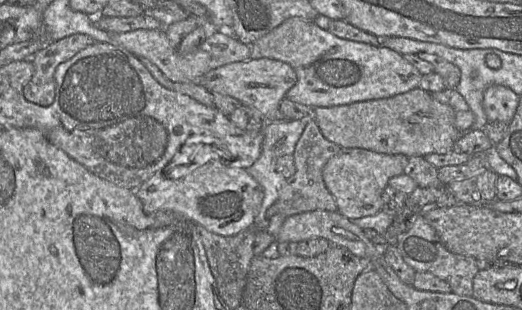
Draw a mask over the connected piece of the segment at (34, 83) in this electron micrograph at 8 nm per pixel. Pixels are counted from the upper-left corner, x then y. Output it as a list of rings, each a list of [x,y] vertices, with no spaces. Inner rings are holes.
[[[74,34],[37,51],[33,62],[35,72],[23,89],[24,97],[40,106],[50,106],[56,94],[54,76],[57,67],[94,43],[95,40],[88,35]]]

